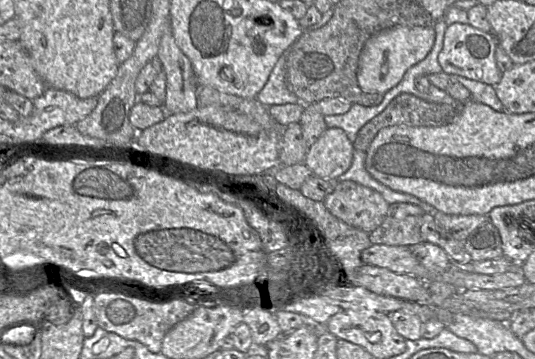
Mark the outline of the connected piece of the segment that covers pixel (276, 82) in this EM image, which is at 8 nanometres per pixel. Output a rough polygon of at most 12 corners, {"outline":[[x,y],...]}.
{"outline":[[287,51],[256,99],[266,107],[300,103],[287,86]]}

